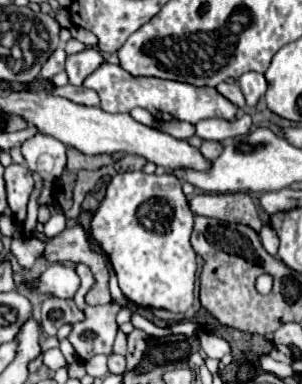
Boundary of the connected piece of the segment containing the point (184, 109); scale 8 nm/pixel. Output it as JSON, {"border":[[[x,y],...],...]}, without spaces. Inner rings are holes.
{"border":[[[103,63],[97,71],[93,71],[83,81],[83,87],[97,91],[101,99],[99,103],[101,109],[109,113],[129,113],[135,107],[143,107],[157,121],[177,119],[177,121],[189,121],[189,123],[199,123],[209,117],[221,117],[231,121],[237,115],[237,107],[211,87],[195,87],[189,83],[167,81],[157,77],[133,77],[121,65],[111,65],[111,63]]]}

